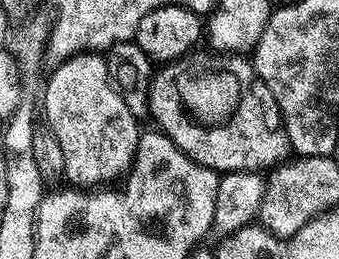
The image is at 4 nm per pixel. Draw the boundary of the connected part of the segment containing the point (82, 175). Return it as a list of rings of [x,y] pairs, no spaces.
[[[98,52],[73,54],[72,57],[57,63],[53,69],[46,78],[44,122],[52,132],[56,132],[56,140],[60,140],[60,148],[64,152],[65,181],[70,181],[69,185],[74,188],[98,188],[103,184],[113,183],[110,182],[113,178],[121,179],[134,162],[140,122],[128,108],[128,104],[124,104],[120,92],[110,81],[105,57]]]

